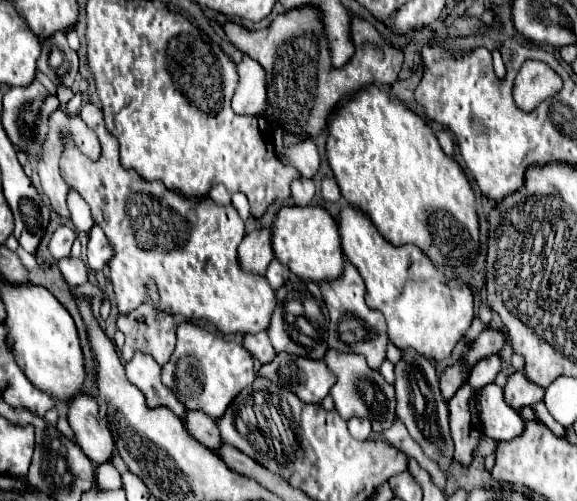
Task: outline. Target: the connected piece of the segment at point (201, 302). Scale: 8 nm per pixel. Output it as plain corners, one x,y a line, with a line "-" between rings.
88,102
80,116
98,134
102,156
94,162
78,148
66,146
60,158
60,172
88,202
94,222
114,246
116,254
108,266
118,310
136,310
146,300
146,278
154,278
164,310
208,320
224,334
256,334
266,330
276,306
276,292
264,276
246,272
238,260
244,220
236,208
232,204
220,206
208,196
184,198
166,190
160,182
148,182
138,172
122,168
118,142
106,130
102,110

